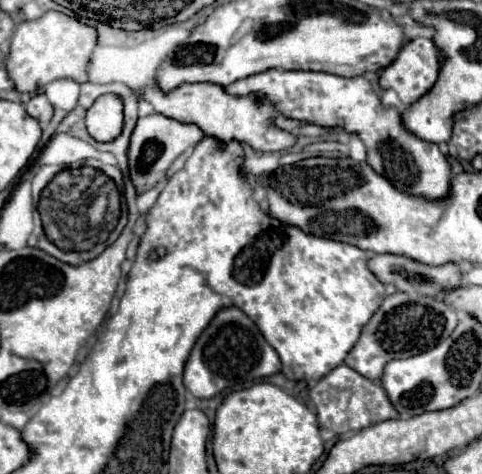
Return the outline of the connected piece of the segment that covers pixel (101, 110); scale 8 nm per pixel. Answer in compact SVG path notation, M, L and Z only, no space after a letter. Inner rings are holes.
M102 95L88 109L86 127L96 141L112 141L120 133L122 101L116 95Z

